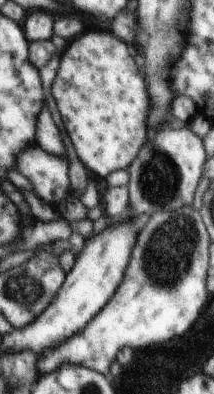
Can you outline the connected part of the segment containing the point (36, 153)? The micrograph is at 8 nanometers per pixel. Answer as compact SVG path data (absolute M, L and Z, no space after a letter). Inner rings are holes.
M38 144L28 145L24 151L16 155L16 169L28 178L30 185L34 186L34 193L44 203L58 206L59 200L68 197L70 191L70 173L68 172L69 162L64 157L54 157L46 153Z

